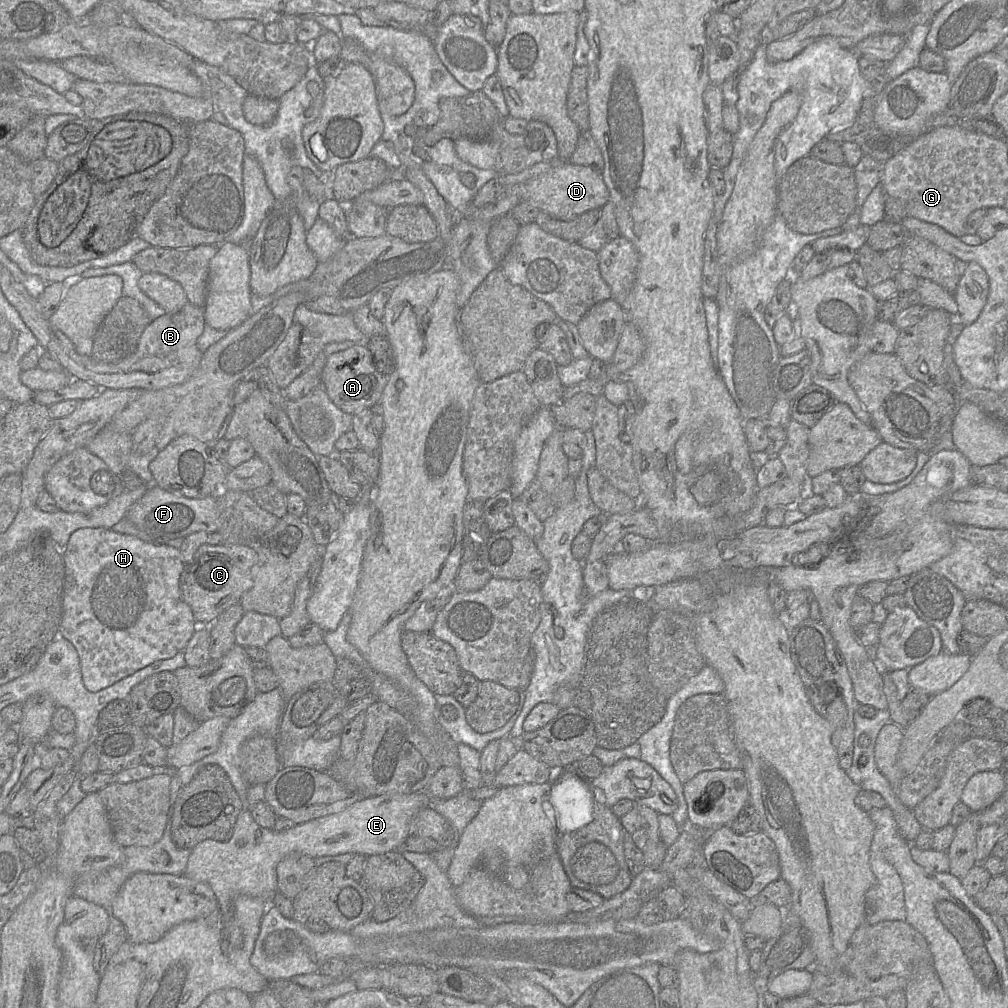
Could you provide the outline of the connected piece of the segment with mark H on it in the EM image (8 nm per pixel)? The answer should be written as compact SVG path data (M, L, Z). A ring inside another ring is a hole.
M81 528L71 534L63 559L65 579L60 635L76 648L82 680L89 691L100 691L153 662L183 652L197 629L197 622L182 598L180 577L186 563L178 547L153 544L113 529Z

